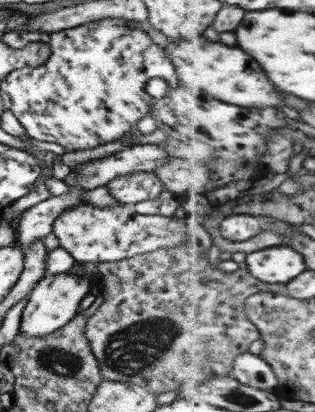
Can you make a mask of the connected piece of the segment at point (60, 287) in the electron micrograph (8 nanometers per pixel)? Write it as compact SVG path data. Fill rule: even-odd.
M67 272L47 274L31 289L31 295L20 315L18 331L29 337L41 337L63 327L76 313L78 307L89 300L91 282L85 276Z

